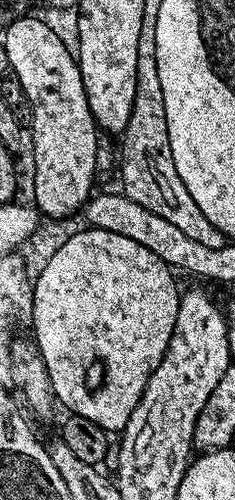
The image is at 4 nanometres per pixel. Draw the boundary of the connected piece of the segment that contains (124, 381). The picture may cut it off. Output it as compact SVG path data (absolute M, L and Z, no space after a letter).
M83 229L70 235L49 256L40 275L35 275L30 315L36 333L34 345L46 364L55 401L61 402L65 411L92 420L107 432L120 432L166 352L174 320L178 320L182 290L176 287L173 267L158 260L150 248L118 236L118 232Z

